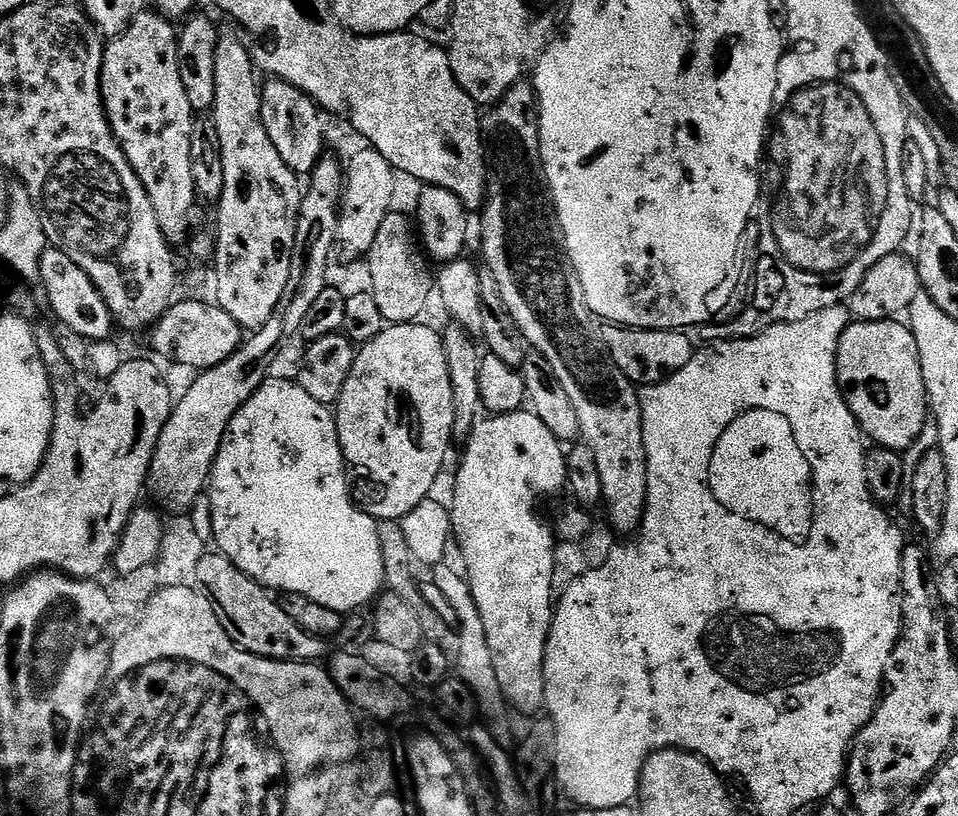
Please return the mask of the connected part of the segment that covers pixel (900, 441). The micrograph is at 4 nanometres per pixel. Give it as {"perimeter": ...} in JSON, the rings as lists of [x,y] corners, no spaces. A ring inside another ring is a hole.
{"perimeter":[[[893,318],[849,324],[836,351],[836,372],[865,437],[882,448],[905,450],[923,434],[924,423],[929,423],[930,393],[912,329],[900,322]]]}

